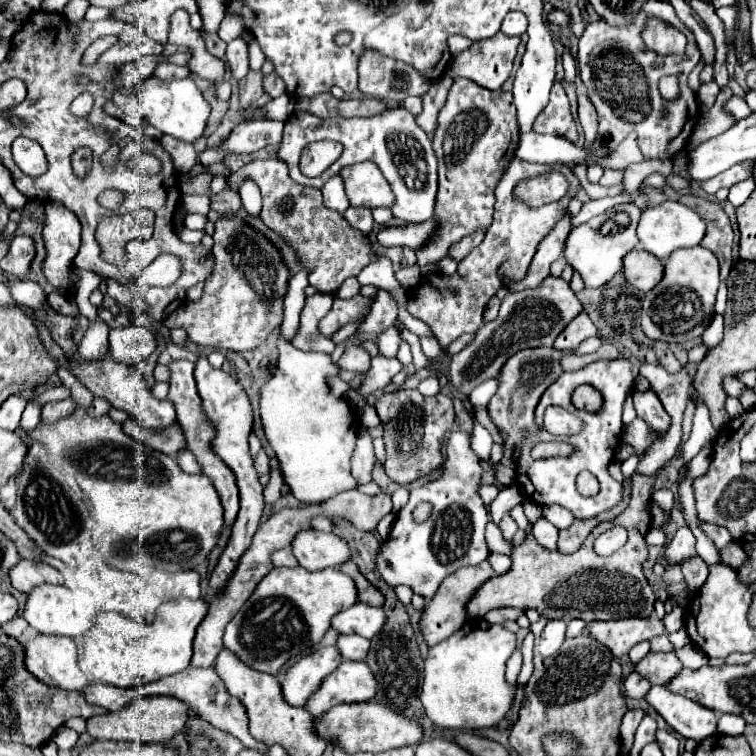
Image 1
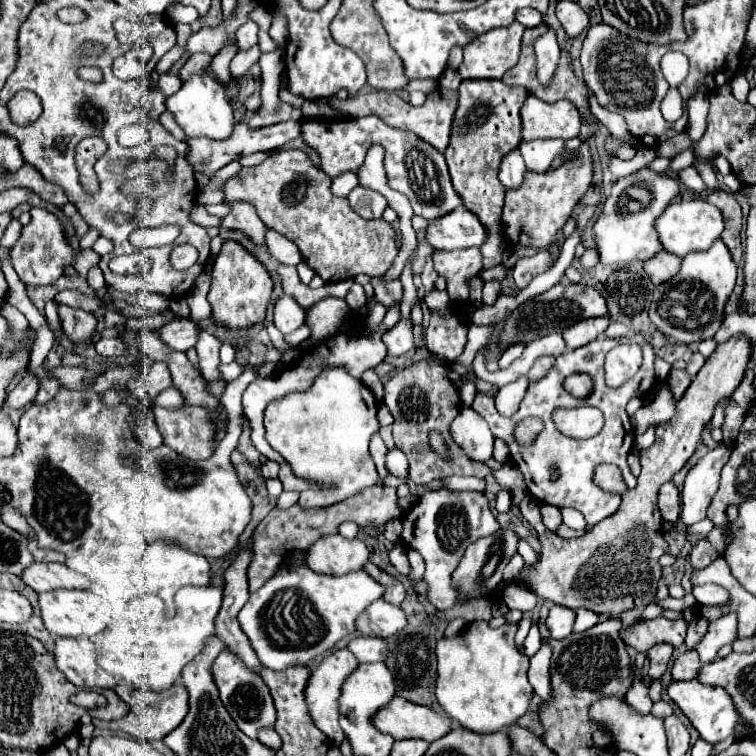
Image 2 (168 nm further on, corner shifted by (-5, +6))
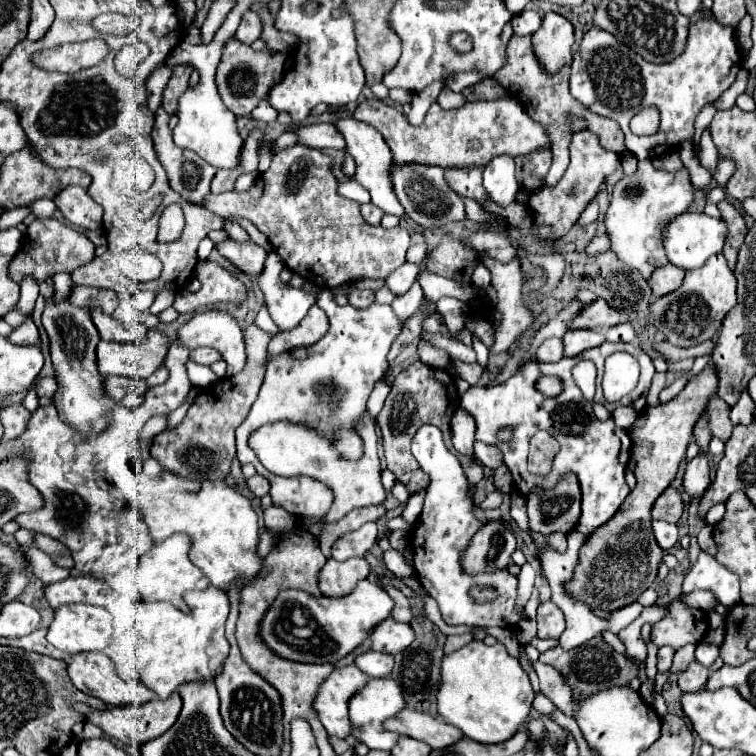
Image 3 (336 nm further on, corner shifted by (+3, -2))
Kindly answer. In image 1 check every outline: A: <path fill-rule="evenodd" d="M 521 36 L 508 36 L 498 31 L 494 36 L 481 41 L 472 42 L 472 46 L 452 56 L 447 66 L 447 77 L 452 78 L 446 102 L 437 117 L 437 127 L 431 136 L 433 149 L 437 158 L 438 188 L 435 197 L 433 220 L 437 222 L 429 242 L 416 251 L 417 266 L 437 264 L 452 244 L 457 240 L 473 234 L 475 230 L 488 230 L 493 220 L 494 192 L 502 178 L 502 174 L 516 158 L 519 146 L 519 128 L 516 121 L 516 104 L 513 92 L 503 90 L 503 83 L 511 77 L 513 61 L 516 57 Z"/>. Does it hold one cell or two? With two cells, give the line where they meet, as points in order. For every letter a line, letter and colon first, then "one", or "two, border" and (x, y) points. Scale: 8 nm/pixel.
A: two, border (452, 79), (455, 76), (464, 76), (491, 90), (501, 88)

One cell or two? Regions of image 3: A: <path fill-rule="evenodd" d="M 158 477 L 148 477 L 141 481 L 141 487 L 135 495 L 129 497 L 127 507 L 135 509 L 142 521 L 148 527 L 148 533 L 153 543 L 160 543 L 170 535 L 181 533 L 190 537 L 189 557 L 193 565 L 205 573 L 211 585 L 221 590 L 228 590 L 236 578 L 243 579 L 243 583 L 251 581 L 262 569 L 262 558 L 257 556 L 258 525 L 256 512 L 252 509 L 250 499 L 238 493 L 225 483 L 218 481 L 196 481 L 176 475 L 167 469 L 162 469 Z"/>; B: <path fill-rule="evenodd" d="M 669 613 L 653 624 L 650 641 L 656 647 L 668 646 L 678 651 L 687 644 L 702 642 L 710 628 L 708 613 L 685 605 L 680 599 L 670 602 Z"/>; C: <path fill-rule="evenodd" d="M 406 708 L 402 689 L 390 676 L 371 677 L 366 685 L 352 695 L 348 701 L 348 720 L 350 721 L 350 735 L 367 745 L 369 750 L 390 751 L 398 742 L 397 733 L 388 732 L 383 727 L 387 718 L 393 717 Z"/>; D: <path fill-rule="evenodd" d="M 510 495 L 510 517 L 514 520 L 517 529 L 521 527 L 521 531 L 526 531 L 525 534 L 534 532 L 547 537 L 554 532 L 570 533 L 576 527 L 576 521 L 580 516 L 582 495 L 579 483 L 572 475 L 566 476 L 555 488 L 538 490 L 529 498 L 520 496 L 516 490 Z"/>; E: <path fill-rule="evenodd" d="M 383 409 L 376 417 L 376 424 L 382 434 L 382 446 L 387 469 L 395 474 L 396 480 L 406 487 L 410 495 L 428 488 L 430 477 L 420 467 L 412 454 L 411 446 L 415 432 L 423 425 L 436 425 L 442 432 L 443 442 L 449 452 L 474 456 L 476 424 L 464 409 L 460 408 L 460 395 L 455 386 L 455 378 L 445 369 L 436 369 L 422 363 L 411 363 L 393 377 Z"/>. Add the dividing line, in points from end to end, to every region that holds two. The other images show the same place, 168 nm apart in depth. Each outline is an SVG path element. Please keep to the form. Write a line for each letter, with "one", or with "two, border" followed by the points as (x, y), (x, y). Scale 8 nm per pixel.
A: one
B: one
C: one
D: two, border (526, 498), (526, 525), (529, 531)
E: two, border (459, 407), (450, 421), (451, 444), (455, 451)

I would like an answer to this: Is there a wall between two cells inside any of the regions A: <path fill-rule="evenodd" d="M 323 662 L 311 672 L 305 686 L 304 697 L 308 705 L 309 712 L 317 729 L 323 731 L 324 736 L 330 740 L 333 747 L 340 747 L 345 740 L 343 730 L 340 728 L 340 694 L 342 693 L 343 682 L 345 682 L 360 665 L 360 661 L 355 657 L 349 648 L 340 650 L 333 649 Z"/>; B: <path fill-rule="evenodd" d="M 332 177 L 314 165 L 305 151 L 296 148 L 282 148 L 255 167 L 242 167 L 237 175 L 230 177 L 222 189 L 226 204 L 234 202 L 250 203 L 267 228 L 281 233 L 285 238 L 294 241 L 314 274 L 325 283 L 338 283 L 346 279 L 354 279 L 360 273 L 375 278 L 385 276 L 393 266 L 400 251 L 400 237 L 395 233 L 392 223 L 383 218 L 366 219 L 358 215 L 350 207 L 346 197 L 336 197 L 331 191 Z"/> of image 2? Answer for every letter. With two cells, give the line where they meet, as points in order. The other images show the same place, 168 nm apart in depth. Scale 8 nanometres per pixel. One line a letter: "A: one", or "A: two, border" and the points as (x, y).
A: one
B: one

